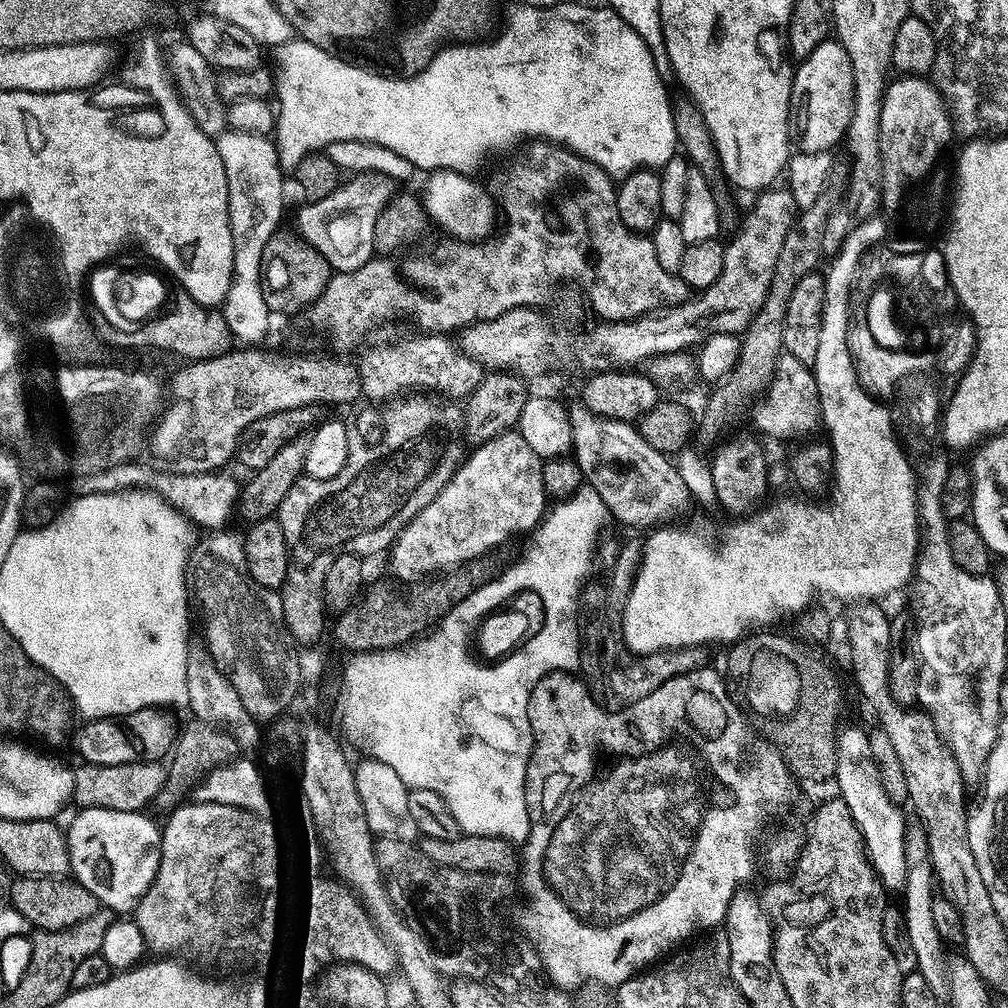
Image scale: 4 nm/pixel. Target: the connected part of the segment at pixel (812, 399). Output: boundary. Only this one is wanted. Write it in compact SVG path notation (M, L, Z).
M781 354L772 385L755 405L755 411L754 420L757 428L755 431L761 437L773 436L776 440L782 440L790 436L804 436L807 432L814 431L816 423L820 424L822 420L815 371L805 361Z

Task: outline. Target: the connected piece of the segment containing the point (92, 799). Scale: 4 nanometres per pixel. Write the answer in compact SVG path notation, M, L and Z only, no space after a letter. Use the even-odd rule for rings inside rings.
M133 758L128 764L104 766L81 763L74 771L72 795L80 808L101 808L119 812L138 812L151 805L168 777L168 769L155 760Z

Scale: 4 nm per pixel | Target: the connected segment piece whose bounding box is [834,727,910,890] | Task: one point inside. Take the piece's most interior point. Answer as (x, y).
(881, 823)

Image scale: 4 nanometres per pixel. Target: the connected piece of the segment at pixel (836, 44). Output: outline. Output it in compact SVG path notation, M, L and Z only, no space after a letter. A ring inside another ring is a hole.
M829 38L814 50L806 59L799 61L792 78L792 106L790 109L790 128L801 152L832 152L835 144L845 139L855 112L854 73L851 70L850 54L836 38Z

